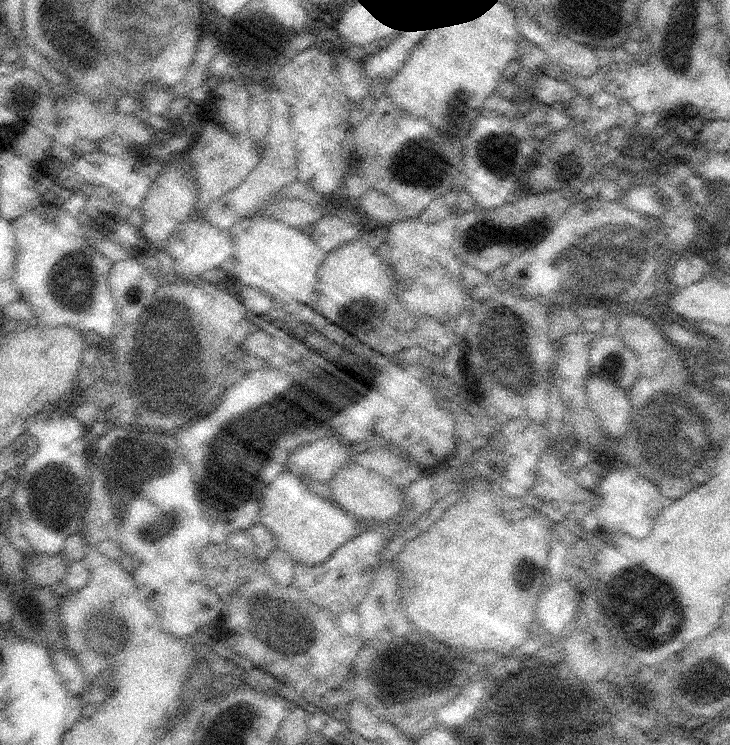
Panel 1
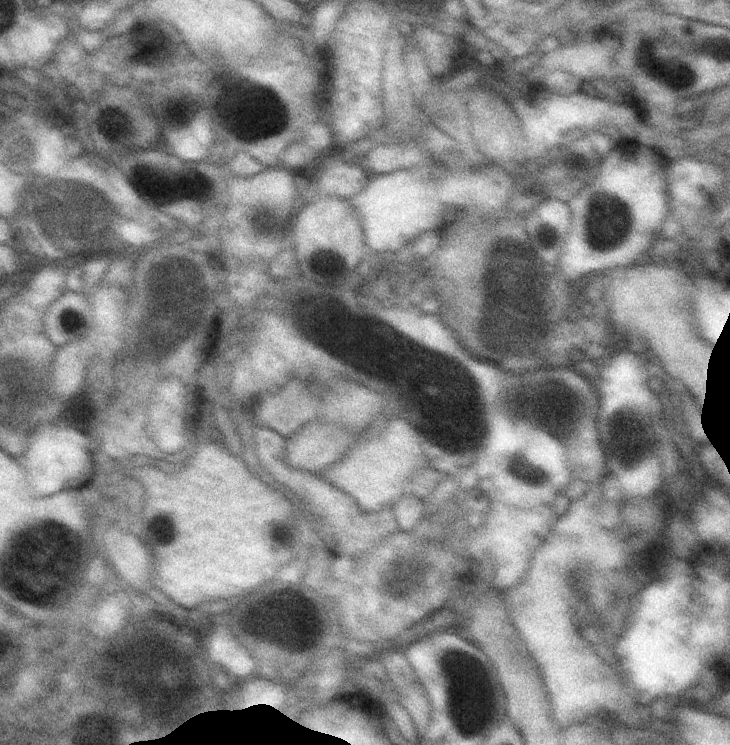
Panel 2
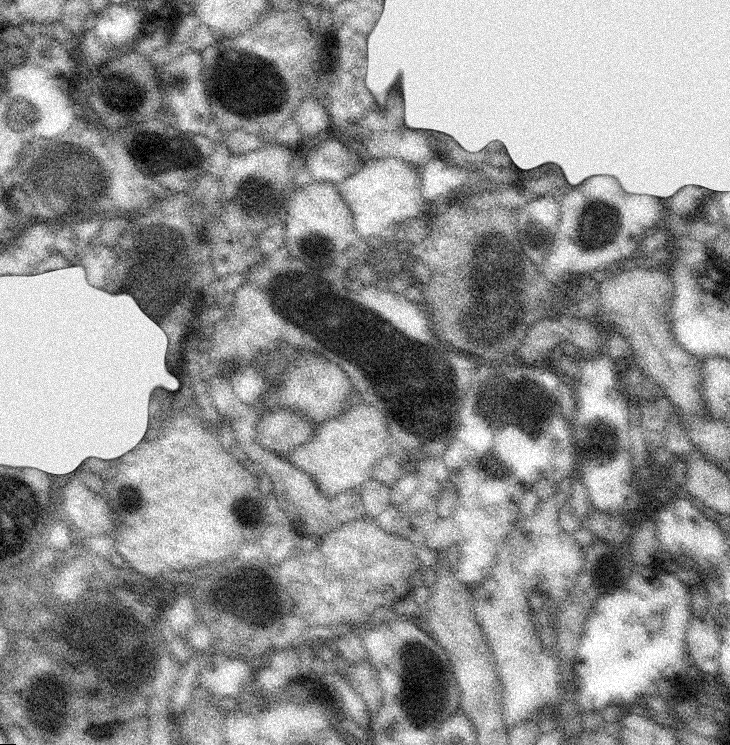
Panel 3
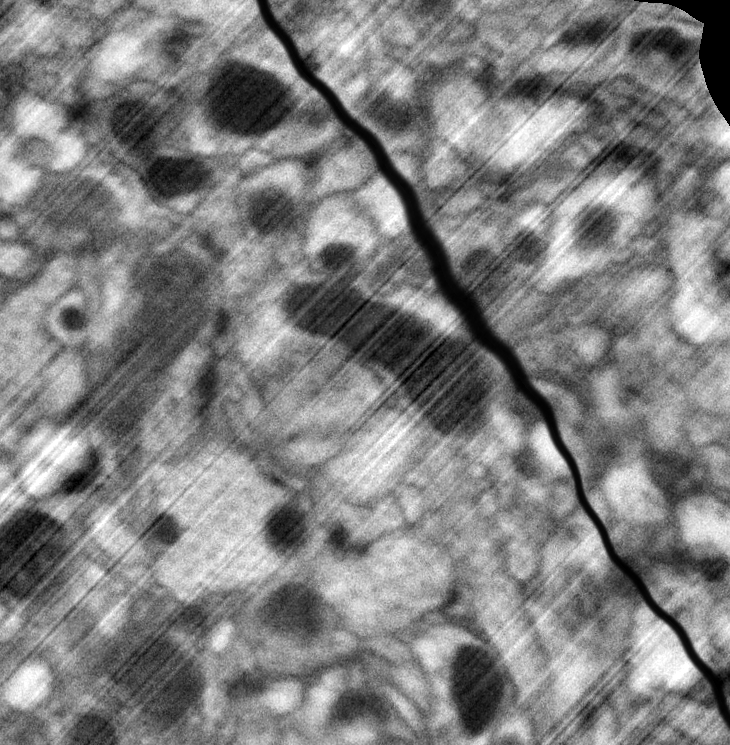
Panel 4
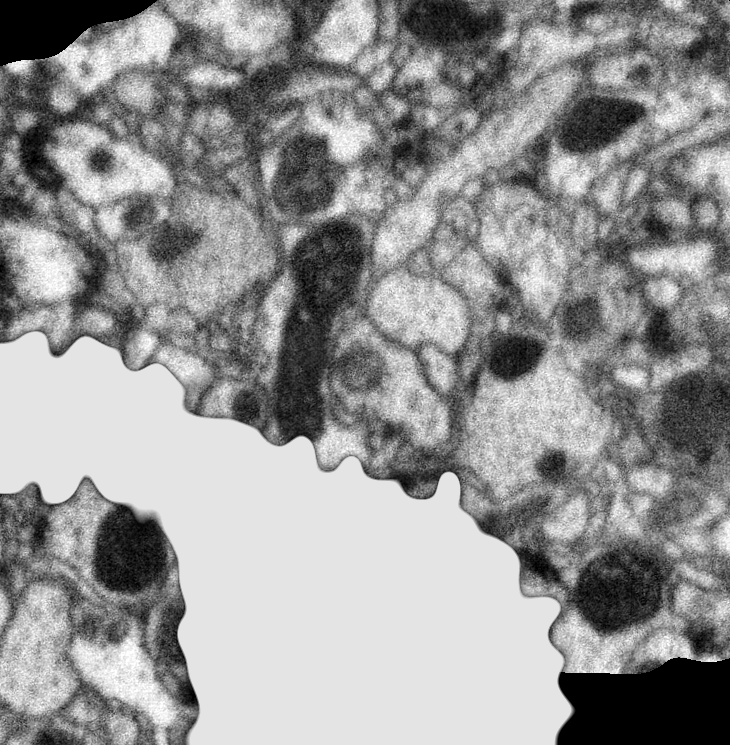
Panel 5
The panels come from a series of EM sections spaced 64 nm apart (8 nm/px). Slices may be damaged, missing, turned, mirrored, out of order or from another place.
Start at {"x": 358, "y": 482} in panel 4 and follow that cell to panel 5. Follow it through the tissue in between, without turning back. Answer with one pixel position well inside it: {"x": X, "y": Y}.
{"x": 409, "y": 308}

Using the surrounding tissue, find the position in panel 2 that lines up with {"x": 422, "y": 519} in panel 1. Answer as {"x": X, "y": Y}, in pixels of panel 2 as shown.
{"x": 267, "y": 469}

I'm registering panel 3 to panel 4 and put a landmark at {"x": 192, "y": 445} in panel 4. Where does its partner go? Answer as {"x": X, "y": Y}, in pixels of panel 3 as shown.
{"x": 159, "y": 420}

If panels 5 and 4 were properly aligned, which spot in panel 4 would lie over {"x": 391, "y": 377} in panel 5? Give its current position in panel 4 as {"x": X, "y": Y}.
{"x": 311, "y": 406}

